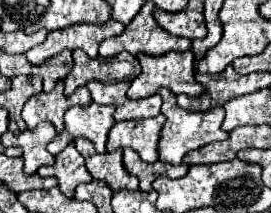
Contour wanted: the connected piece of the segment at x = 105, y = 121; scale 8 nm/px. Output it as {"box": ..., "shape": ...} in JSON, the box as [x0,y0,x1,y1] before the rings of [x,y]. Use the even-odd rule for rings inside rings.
{"box":[47,103,115,155],"shape":[[[91,103],[89,107],[71,107],[65,113],[65,129],[63,129],[63,133],[59,133],[47,145],[47,151],[51,155],[59,155],[77,137],[85,137],[95,145],[97,153],[105,153],[107,133],[115,125],[113,113],[115,113],[113,105]]]}

